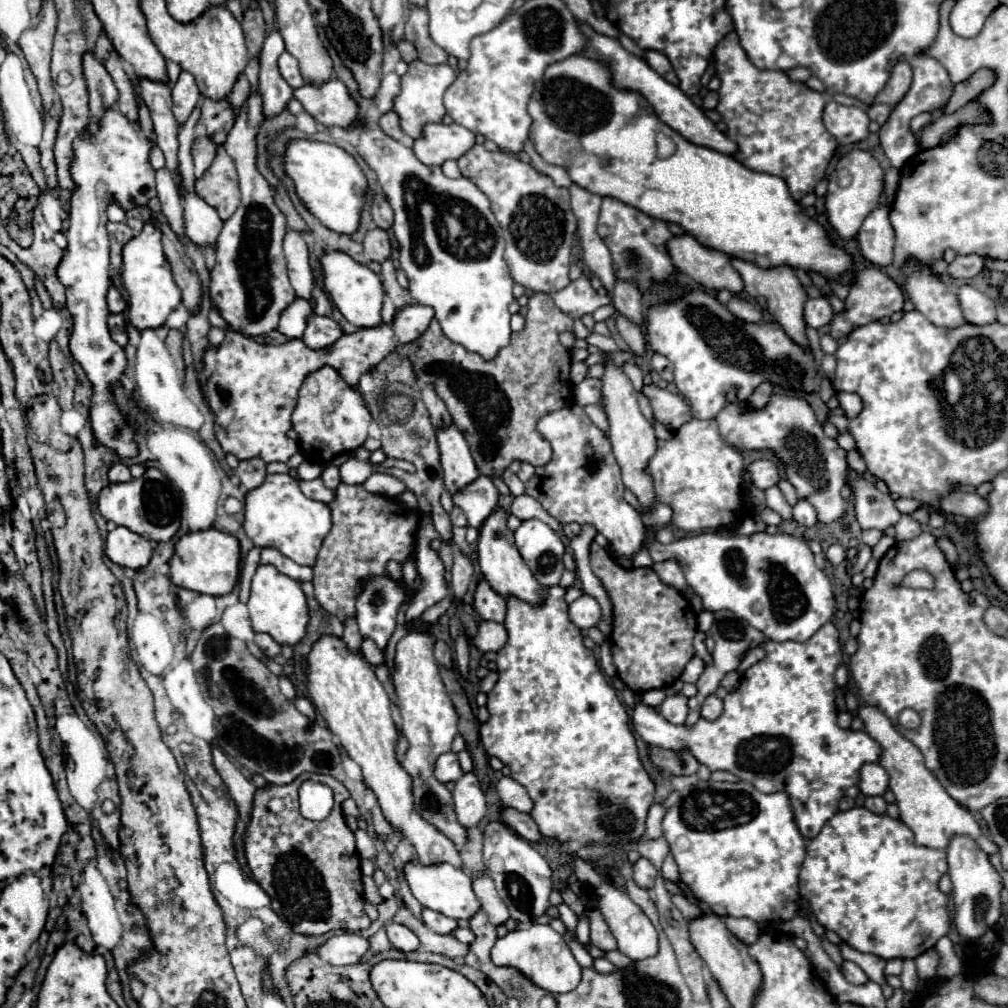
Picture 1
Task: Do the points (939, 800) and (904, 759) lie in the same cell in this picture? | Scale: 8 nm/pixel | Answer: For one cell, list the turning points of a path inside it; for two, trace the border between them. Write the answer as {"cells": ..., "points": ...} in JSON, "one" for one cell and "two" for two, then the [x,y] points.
{"cells":"one","points":[[914,786]]}

